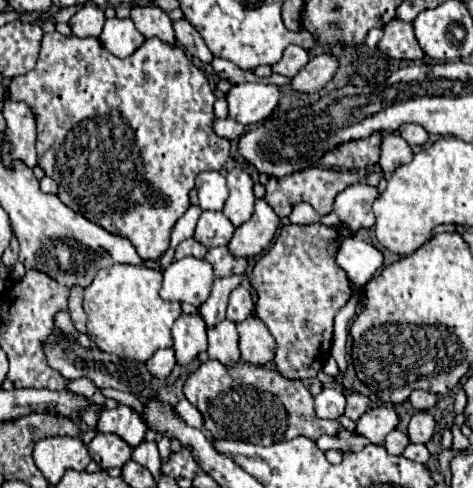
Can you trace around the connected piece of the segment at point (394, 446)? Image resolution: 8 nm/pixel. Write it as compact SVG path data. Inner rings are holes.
M393 430L387 434L387 440L385 440L385 448L389 454L403 454L403 450L407 448L409 440L407 440L407 434L405 432L399 432L399 430Z

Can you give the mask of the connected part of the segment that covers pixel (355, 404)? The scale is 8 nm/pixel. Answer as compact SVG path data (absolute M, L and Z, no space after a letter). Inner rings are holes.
M351 392L347 396L347 406L345 406L345 416L351 420L357 420L363 412L369 410L369 398L365 398L363 394Z

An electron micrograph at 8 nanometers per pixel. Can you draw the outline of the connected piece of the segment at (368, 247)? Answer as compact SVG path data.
M347 236L339 244L335 262L345 270L351 282L351 290L357 292L381 268L383 254L373 244Z

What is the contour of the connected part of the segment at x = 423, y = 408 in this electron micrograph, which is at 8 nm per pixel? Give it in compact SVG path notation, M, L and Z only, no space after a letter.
M415 390L411 396L409 396L409 402L413 404L415 410L419 412L427 412L435 406L437 402L437 396L433 392L425 392L425 390Z

